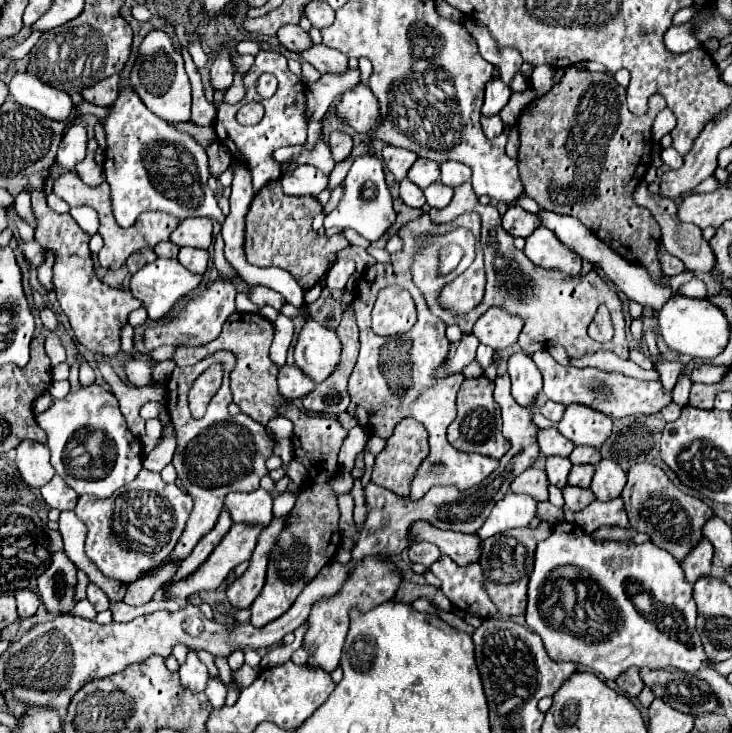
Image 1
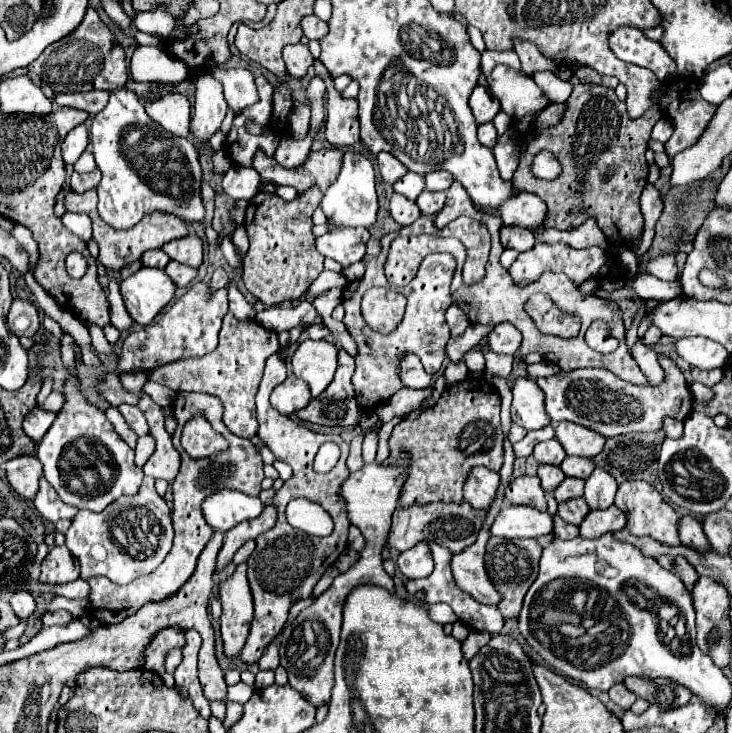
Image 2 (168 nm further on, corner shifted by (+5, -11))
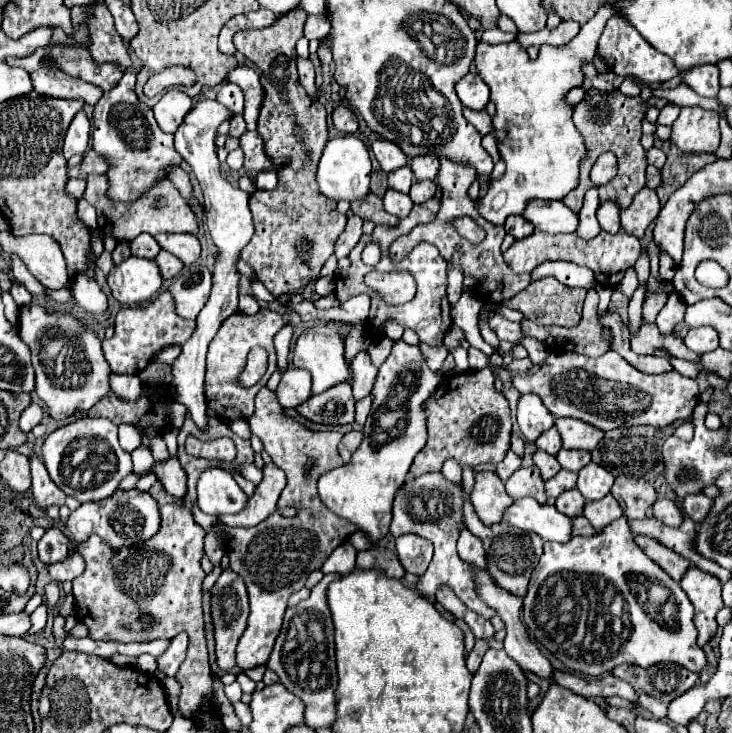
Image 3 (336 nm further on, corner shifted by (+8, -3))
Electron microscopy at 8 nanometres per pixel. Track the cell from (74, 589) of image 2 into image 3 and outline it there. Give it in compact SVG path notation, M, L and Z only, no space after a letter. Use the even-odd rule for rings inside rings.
M74 551L68 559L50 565L50 577L52 577L54 581L58 581L58 583L72 581L72 579L76 579L82 571L84 571L84 559L82 559L82 555L80 555L78 551Z

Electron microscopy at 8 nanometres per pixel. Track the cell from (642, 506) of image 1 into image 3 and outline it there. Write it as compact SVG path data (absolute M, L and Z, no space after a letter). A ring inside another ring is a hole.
M624 475L616 477L610 493L620 503L624 515L630 521L648 517L648 511L652 509L654 501L656 501L656 491L648 481L624 477Z

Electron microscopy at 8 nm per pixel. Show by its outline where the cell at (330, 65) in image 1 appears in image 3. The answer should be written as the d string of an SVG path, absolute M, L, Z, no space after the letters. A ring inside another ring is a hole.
M336 107L332 113L332 121L334 121L334 127L342 133L356 133L360 125L358 115L348 107Z

